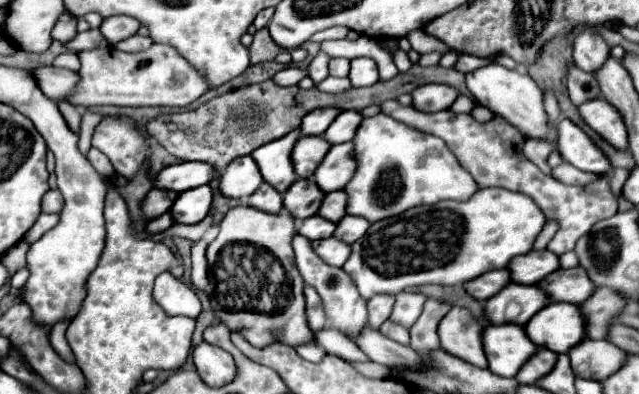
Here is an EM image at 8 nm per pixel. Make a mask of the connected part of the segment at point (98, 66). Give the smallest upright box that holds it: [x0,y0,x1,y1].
[69,45,207,107]

